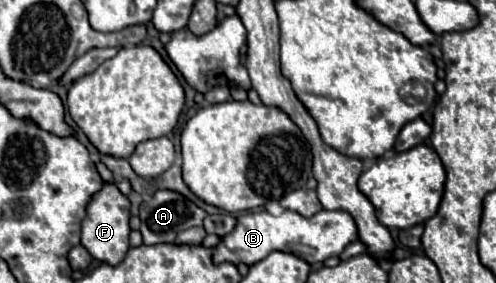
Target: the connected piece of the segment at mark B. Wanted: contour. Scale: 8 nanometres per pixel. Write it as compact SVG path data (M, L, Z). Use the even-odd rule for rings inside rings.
M267 211L243 213L237 217L237 225L231 233L223 235L221 241L213 247L213 263L245 263L253 265L265 259L271 251L285 251L301 257L309 265L321 263L329 257L337 257L345 245L357 241L357 227L351 215L345 211L319 211L313 217L303 217L295 211L283 211L279 217L273 217Z

